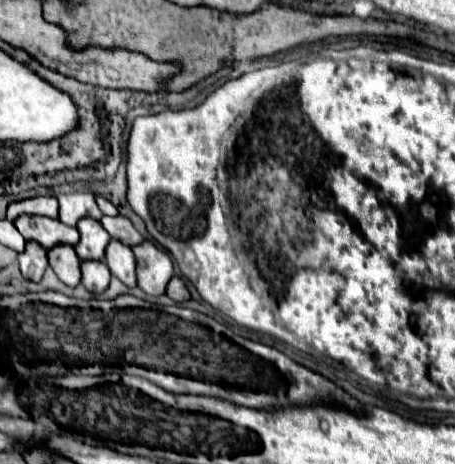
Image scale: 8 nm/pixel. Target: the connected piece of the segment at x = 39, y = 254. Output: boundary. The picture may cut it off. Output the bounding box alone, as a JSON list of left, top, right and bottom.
[18,240,48,282]

